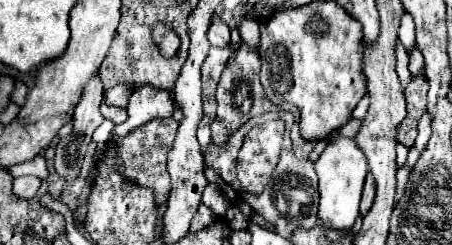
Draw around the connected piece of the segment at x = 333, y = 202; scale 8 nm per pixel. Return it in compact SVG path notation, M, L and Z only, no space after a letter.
M335 136L331 144L323 150L319 160L315 162L315 172L319 176L319 224L323 228L351 228L359 214L359 200L363 182L367 176L367 160L355 140Z

